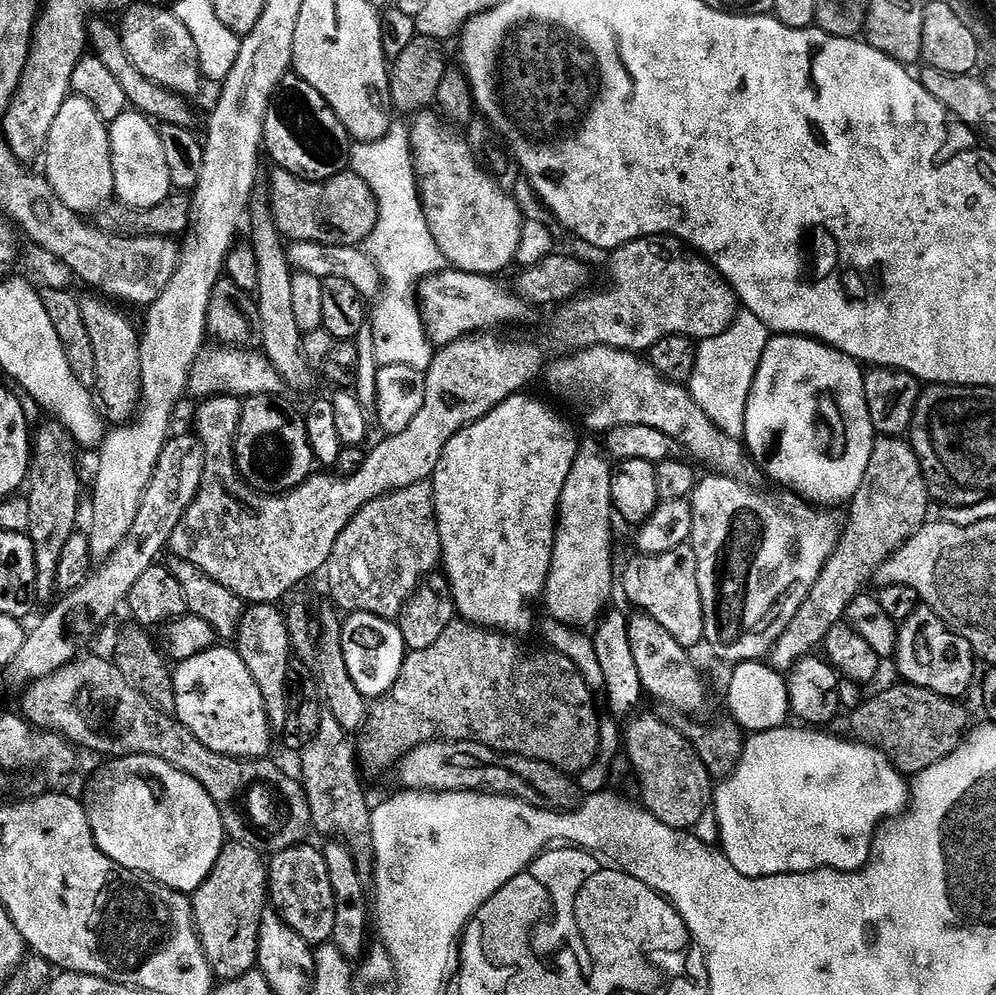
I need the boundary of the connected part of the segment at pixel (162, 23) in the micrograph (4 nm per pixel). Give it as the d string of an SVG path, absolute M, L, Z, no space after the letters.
M133 3L123 16L124 21L119 21L118 31L120 43L124 45L130 62L134 62L134 66L143 76L150 78L160 87L192 98L200 88L202 75L198 46L195 45L190 30L172 10L167 7L159 8L156 4Z

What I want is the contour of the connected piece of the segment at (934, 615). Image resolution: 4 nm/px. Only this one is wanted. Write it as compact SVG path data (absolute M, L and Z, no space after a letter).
M921 606L898 632L894 663L900 671L899 679L915 688L937 692L939 696L961 698L968 692L976 676L978 657L970 641L943 619L940 613Z

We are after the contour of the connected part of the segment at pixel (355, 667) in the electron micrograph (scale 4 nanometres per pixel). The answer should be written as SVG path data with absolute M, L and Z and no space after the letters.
M353 612L343 621L340 640L346 668L361 694L365 698L385 696L398 682L406 655L399 623L369 612Z

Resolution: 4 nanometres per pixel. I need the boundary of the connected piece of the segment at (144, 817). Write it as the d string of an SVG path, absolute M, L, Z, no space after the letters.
M122 756L109 759L107 763L91 777L92 785L86 799L88 821L102 854L118 862L118 866L148 876L174 892L195 893L210 874L226 843L223 818L210 794L190 774L183 773L162 758Z

